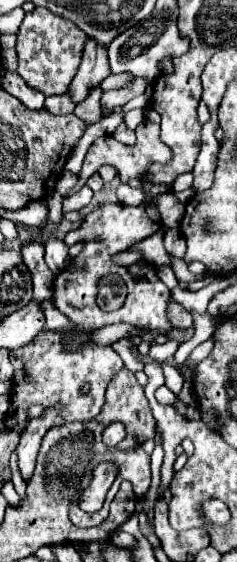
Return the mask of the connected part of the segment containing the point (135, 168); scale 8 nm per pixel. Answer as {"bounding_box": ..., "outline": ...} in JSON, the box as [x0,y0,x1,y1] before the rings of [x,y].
{"bounding_box":[69,119,173,193],"outline":[[[143,119],[143,121],[137,125],[137,131],[135,131],[135,133],[137,133],[135,145],[123,145],[123,143],[119,143],[113,135],[103,135],[103,137],[99,137],[99,139],[89,147],[81,171],[79,171],[79,175],[77,175],[79,181],[77,181],[77,185],[75,185],[69,193],[79,191],[79,189],[87,183],[87,180],[94,173],[98,172],[99,168],[104,164],[113,165],[113,167],[117,169],[121,181],[127,183],[129,179],[143,179],[145,173],[147,173],[147,167],[149,167],[151,163],[168,163],[172,159],[173,153],[171,149],[160,140],[159,124],[151,123],[149,119]]]}

